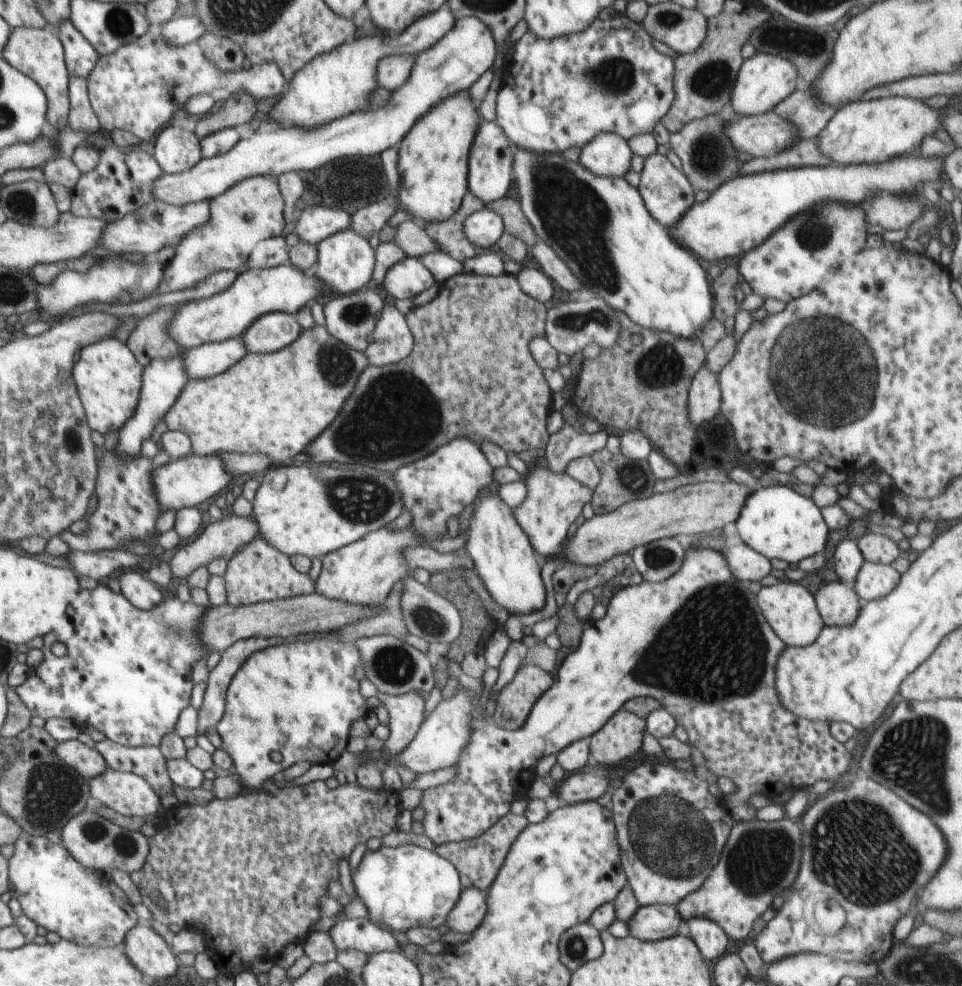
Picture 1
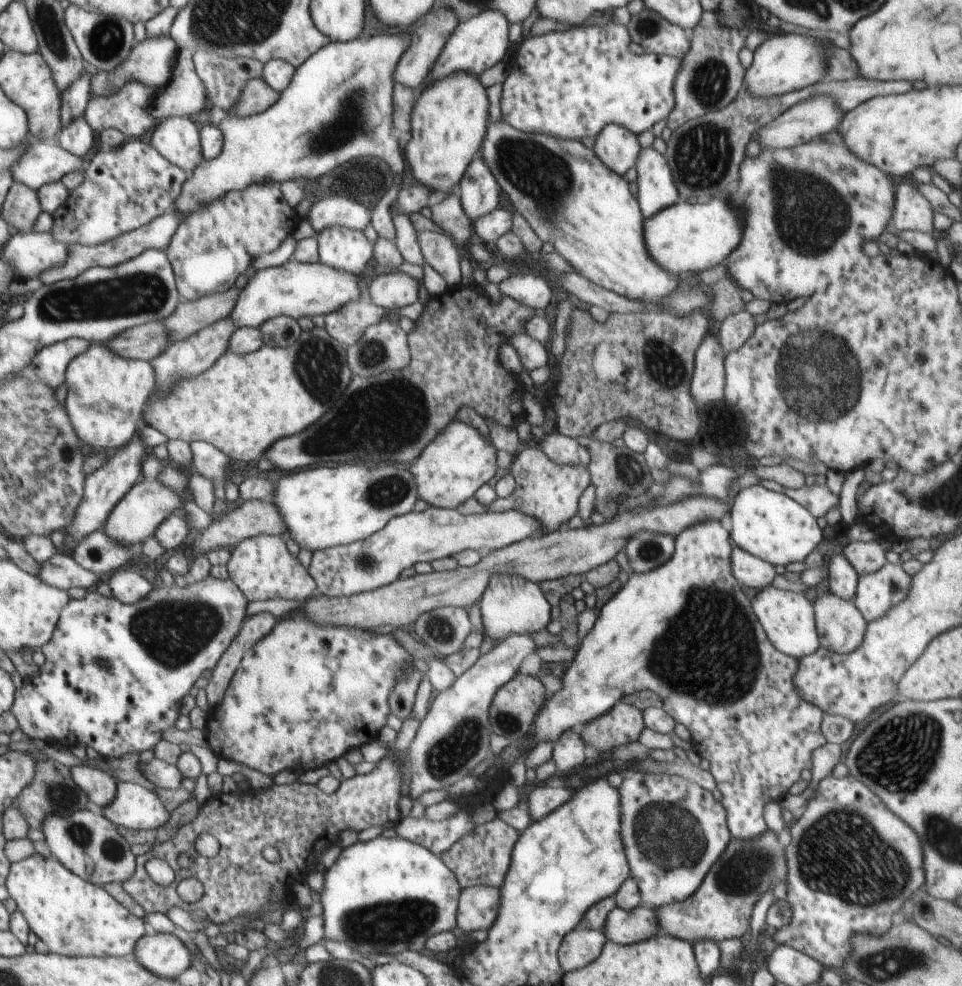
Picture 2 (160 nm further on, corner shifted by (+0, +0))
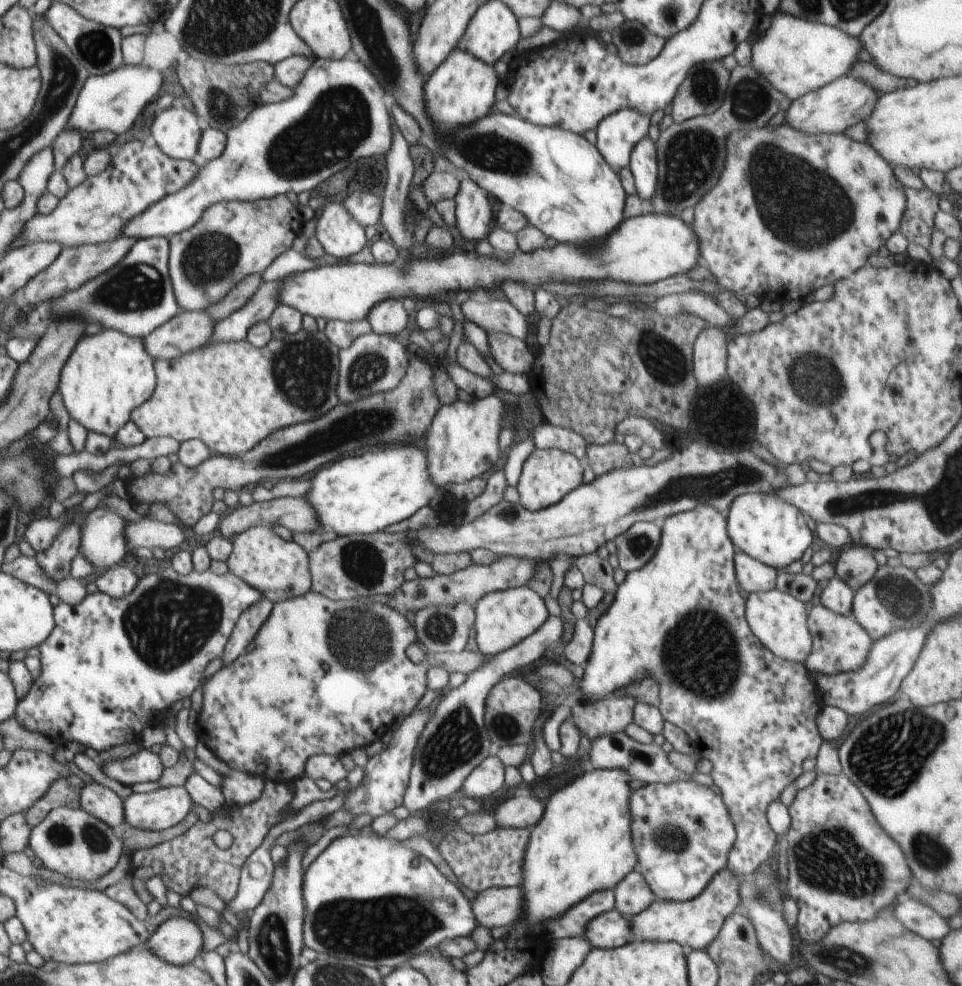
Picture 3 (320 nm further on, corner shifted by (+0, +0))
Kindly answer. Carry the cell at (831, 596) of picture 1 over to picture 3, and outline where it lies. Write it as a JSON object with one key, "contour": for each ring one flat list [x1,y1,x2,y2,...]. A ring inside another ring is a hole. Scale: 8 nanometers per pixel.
{"contour":[[821,603,810,610,808,626,813,638,813,645,811,653,803,662,803,665,810,676,812,674,835,675,843,672,852,673,865,665,873,640,853,616,833,613]]}

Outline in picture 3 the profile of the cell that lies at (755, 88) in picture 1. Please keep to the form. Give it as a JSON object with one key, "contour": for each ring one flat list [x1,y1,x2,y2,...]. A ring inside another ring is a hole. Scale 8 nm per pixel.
{"contour":[[776,10,771,15,770,27,751,47,751,65,791,101,806,93,813,93,838,77,849,74,858,62,863,44,859,36,848,34,835,26,797,17]]}

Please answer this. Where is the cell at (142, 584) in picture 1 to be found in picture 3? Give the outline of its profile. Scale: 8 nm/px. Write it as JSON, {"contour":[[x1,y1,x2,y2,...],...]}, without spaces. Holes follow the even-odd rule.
{"contour":[[114,564,98,572,93,579,100,592,112,598,122,598,134,590,139,578,130,568]]}

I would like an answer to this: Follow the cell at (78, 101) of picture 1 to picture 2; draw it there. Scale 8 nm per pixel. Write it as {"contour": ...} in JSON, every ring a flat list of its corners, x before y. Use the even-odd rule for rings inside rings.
{"contour":[[84,116,72,121,58,134,58,144,77,157,83,157,94,146,94,131]]}

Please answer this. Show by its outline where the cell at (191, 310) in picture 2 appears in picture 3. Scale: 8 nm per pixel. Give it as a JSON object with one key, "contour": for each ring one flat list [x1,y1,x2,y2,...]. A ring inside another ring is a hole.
{"contour":[[256,273,246,276,219,303,213,304,206,311,217,322,225,319,233,312,240,310,257,293,262,282,263,276,261,274]]}

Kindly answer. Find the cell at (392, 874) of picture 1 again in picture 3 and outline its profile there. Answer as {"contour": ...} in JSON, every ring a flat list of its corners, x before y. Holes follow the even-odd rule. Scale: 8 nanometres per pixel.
{"contour":[[346,835,333,840,323,852,318,854,303,873,302,894,305,904,303,918,303,941,305,946,315,950,319,956,350,960,356,964,374,968,379,966,392,966,395,969,404,967,413,956,426,953,428,950,434,950,444,941,453,938,470,937,472,931,478,926,471,902,464,897,459,888,450,883,428,858,404,846,395,844,395,841,390,840,387,836,386,840,380,840,374,836]]}

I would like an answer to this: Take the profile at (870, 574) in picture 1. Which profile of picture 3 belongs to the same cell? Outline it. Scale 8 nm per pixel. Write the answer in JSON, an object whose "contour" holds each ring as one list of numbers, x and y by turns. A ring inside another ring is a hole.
{"contour":[[901,564,897,567,880,565,870,582,854,592,852,616,870,638,877,641,898,629,913,629,921,625,933,612,932,604,928,586,922,584,912,569]]}

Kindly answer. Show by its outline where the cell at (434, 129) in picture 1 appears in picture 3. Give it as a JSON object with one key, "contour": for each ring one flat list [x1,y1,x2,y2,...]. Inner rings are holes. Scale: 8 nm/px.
{"contour":[[455,47,444,62,428,75,423,86,427,110,437,131,449,135,458,127,485,117,494,104,494,93,501,80,493,65,476,58,471,52]]}

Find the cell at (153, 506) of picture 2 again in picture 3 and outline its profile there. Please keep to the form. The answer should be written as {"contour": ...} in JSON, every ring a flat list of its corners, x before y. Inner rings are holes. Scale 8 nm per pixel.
{"contour":[[96,507,81,524,79,554,93,565,98,572,120,563,125,552,123,528,128,520]]}

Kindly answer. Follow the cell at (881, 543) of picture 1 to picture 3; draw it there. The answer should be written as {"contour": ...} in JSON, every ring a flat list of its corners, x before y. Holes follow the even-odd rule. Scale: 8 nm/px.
{"contour":[[855,545,840,554,835,566,835,574,854,592,870,582,879,567,873,558,874,552,868,547]]}

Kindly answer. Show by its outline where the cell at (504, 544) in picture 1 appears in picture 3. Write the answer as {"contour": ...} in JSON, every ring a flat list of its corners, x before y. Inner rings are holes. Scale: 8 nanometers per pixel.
{"contour":[[526,586,485,594,474,607,478,650,490,658,536,632,550,615,543,598]]}

